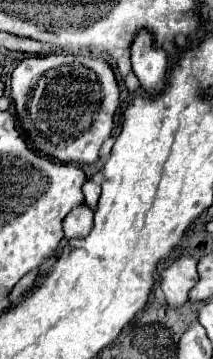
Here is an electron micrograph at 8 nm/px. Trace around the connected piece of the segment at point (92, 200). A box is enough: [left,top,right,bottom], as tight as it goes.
[82,171,104,210]

